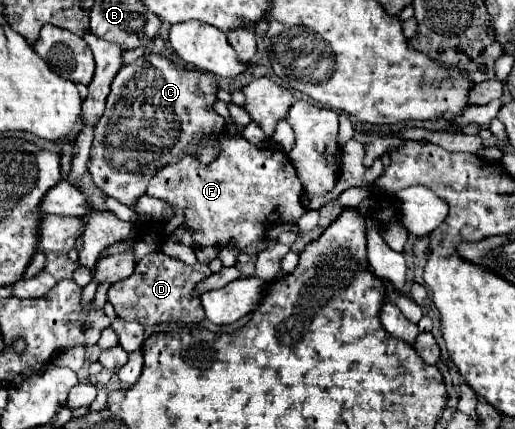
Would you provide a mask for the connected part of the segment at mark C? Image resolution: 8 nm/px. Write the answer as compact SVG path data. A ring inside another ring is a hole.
M143 55L135 63L123 65L111 83L105 113L95 127L91 159L87 165L93 183L113 199L125 205L133 205L135 199L145 193L147 183L157 173L157 169L179 161L187 153L197 153L201 135L223 131L225 121L213 111L213 103L217 99L215 89L217 81L211 77L211 73L179 67L159 55Z

